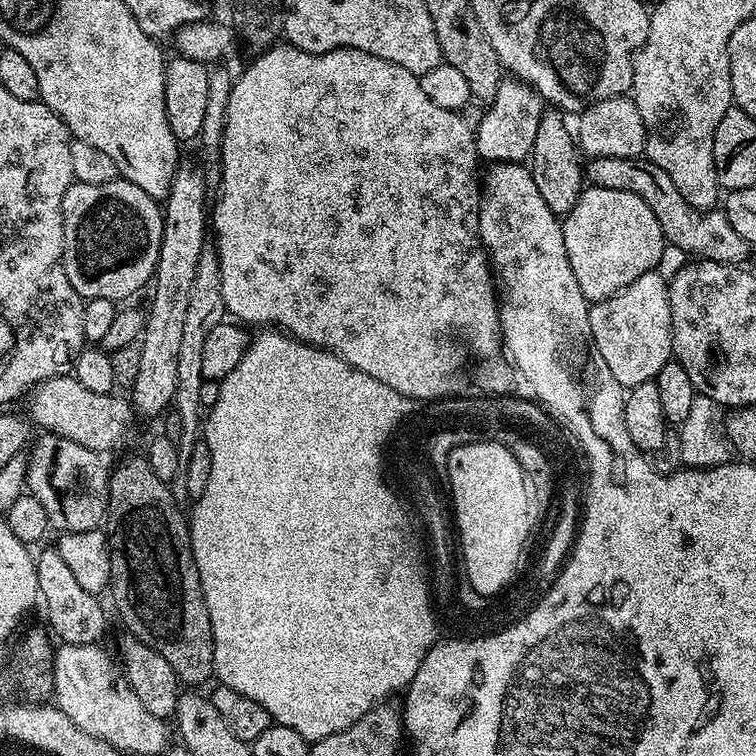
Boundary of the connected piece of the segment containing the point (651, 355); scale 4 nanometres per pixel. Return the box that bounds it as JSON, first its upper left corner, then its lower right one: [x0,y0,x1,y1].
[588,270,673,390]

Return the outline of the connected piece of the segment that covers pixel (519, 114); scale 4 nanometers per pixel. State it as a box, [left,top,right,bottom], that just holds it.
[475,79,546,164]

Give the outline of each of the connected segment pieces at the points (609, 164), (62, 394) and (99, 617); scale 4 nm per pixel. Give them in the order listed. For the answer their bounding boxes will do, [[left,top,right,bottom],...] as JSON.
[[586,156,750,264],[26,374,138,454],[35,546,108,644]]

